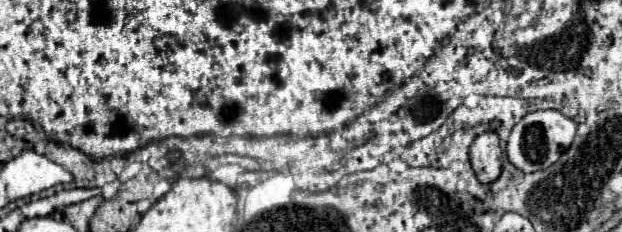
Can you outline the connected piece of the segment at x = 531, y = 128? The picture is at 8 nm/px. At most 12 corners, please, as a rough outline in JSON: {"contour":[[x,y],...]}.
{"contour":[[559,110],[531,112],[511,130],[509,162],[545,170],[575,138]]}

